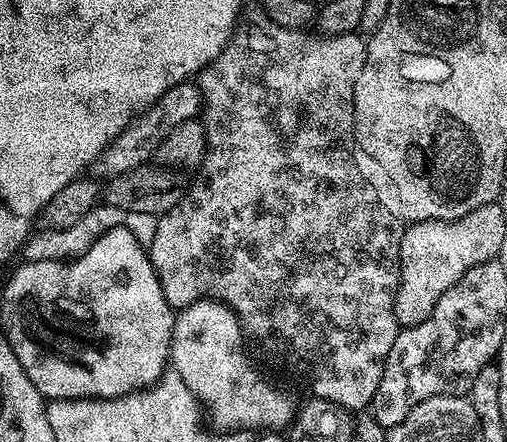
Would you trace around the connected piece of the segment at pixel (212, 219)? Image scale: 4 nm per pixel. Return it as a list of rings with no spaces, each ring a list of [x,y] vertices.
[[[267,17],[261,19],[249,19],[245,24],[240,24],[239,29],[234,30],[233,38],[224,51],[218,55],[214,63],[209,64],[201,71],[199,76],[199,86],[203,98],[203,122],[205,124],[205,136],[207,137],[207,149],[205,150],[205,159],[201,162],[199,168],[199,176],[201,175],[201,183],[188,184],[186,193],[180,203],[176,203],[169,212],[160,216],[155,229],[155,237],[149,244],[147,250],[149,252],[149,260],[155,269],[155,273],[159,277],[159,285],[163,289],[163,297],[167,297],[170,307],[174,309],[182,309],[189,307],[193,303],[202,301],[216,301],[224,304],[237,316],[237,324],[241,328],[241,334],[246,340],[250,339],[255,346],[261,351],[266,351],[275,362],[281,367],[286,367],[289,371],[298,371],[299,374],[305,375],[305,379],[309,382],[309,387],[314,396],[319,399],[326,399],[335,405],[345,408],[350,413],[361,413],[372,404],[375,397],[375,389],[379,389],[379,381],[383,377],[383,369],[387,357],[391,353],[391,345],[395,345],[395,337],[399,330],[399,324],[395,317],[395,297],[397,296],[397,286],[401,280],[401,231],[393,228],[389,224],[389,219],[383,212],[377,208],[377,203],[373,199],[368,199],[361,192],[361,187],[357,184],[357,167],[353,164],[353,151],[355,155],[355,136],[353,134],[353,94],[355,93],[355,81],[359,81],[359,73],[363,73],[363,61],[365,60],[365,44],[366,40],[360,34],[352,35],[327,35],[306,33],[300,31],[286,31],[279,25],[275,25]]]

